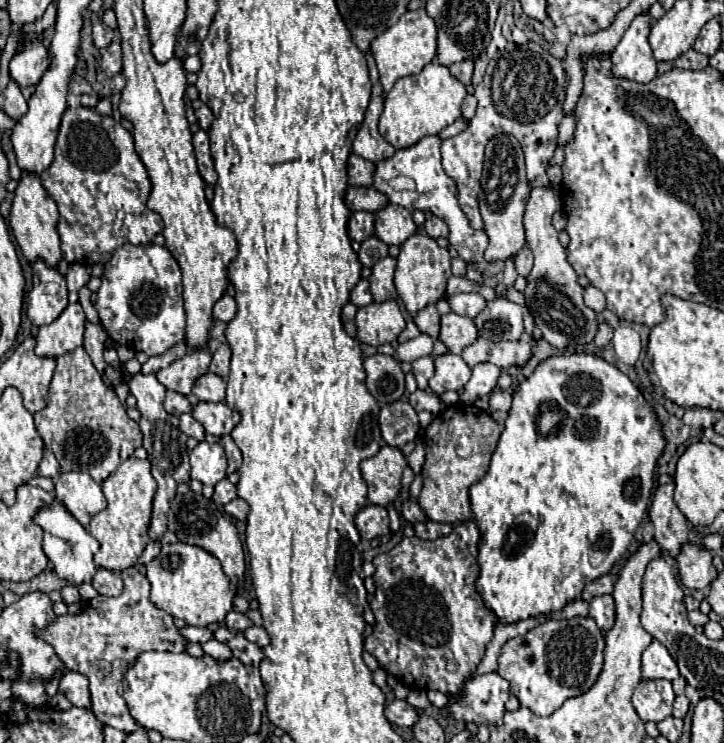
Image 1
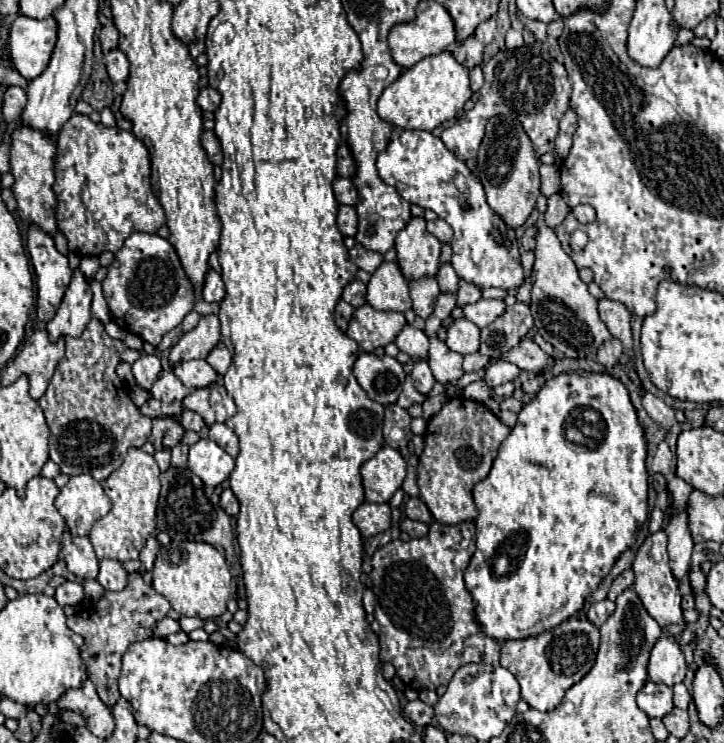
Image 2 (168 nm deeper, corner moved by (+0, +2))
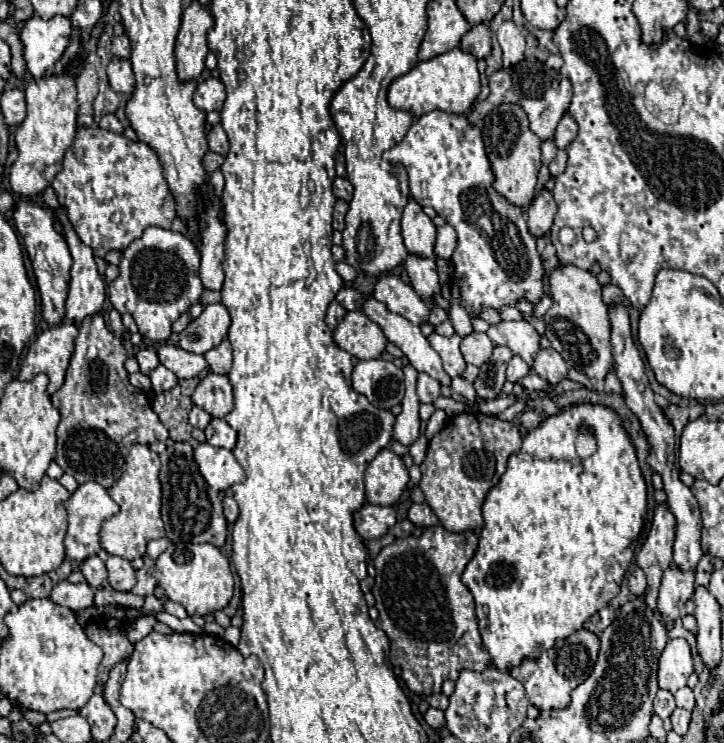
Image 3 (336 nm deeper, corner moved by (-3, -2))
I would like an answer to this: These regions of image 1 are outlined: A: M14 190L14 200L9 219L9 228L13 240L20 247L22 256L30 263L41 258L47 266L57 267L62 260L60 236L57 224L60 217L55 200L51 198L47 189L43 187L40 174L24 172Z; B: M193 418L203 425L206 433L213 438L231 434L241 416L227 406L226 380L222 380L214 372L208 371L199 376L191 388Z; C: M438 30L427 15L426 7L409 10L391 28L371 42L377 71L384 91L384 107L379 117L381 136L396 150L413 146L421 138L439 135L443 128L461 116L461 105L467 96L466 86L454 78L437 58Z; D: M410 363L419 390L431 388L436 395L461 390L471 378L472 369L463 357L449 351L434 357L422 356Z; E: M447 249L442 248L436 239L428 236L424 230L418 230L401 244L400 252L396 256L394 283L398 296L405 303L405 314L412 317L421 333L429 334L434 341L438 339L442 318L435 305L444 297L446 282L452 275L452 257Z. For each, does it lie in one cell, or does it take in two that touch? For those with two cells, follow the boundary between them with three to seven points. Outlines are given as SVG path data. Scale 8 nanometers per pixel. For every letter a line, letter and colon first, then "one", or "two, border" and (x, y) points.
A: one
B: two, border (195, 401), (210, 401), (224, 401)
C: two, border (435, 61), (429, 61), (417, 73), (401, 77), (385, 95)
D: two, border (433, 357), (433, 374), (428, 379), (428, 387)
E: two, border (435, 304), (428, 303), (424, 305), (414, 317)

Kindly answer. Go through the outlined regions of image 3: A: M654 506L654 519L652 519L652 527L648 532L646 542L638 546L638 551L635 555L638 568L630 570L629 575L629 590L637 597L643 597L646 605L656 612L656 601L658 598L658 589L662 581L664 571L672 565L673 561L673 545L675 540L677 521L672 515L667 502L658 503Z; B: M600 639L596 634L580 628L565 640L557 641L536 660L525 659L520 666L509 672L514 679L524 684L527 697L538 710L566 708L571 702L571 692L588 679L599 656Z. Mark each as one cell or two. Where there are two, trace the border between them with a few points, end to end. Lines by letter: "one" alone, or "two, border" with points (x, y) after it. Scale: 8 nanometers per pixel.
A: two, border (638, 567), (644, 572), (646, 577), (647, 589), (643, 596)
B: one

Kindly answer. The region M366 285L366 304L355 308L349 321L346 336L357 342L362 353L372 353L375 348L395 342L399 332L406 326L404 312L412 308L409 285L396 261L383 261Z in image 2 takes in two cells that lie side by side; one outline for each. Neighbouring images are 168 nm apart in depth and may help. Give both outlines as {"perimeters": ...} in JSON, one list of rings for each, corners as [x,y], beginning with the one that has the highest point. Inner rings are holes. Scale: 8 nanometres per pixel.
{"perimeters":[[[[383,261],[366,285],[366,303],[384,311],[405,312],[412,308],[409,285],[396,261]]],[[[369,303],[363,304],[355,308],[346,336],[357,342],[362,353],[372,353],[375,348],[395,342],[407,324],[403,313],[377,310]]]]}

